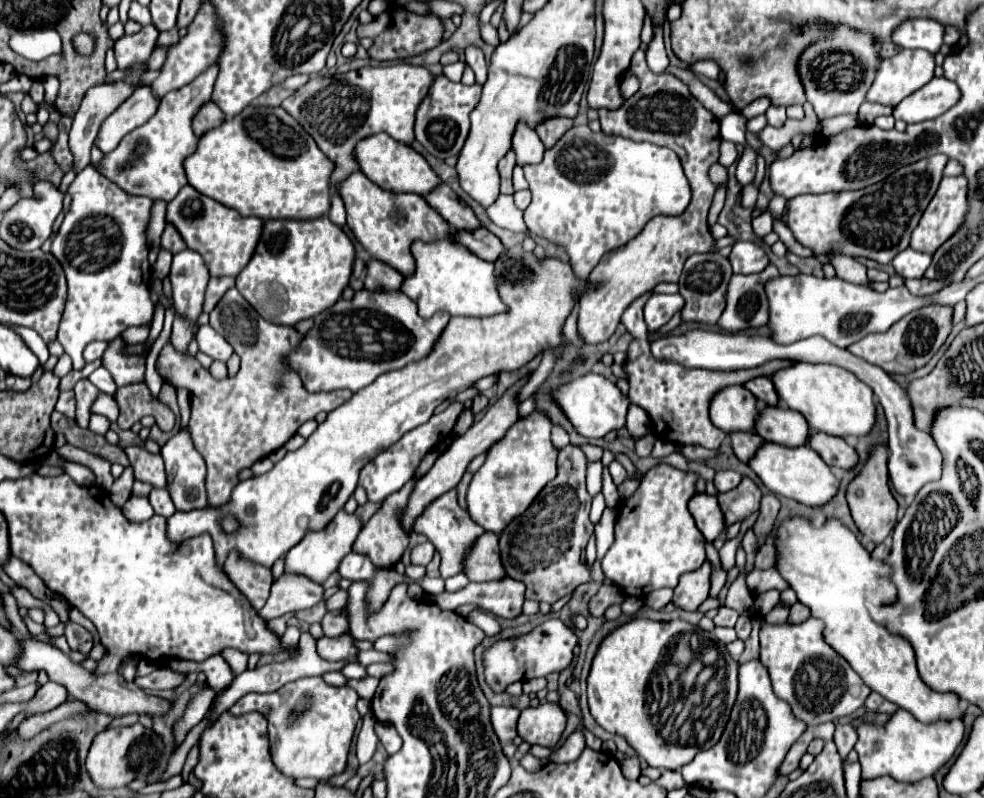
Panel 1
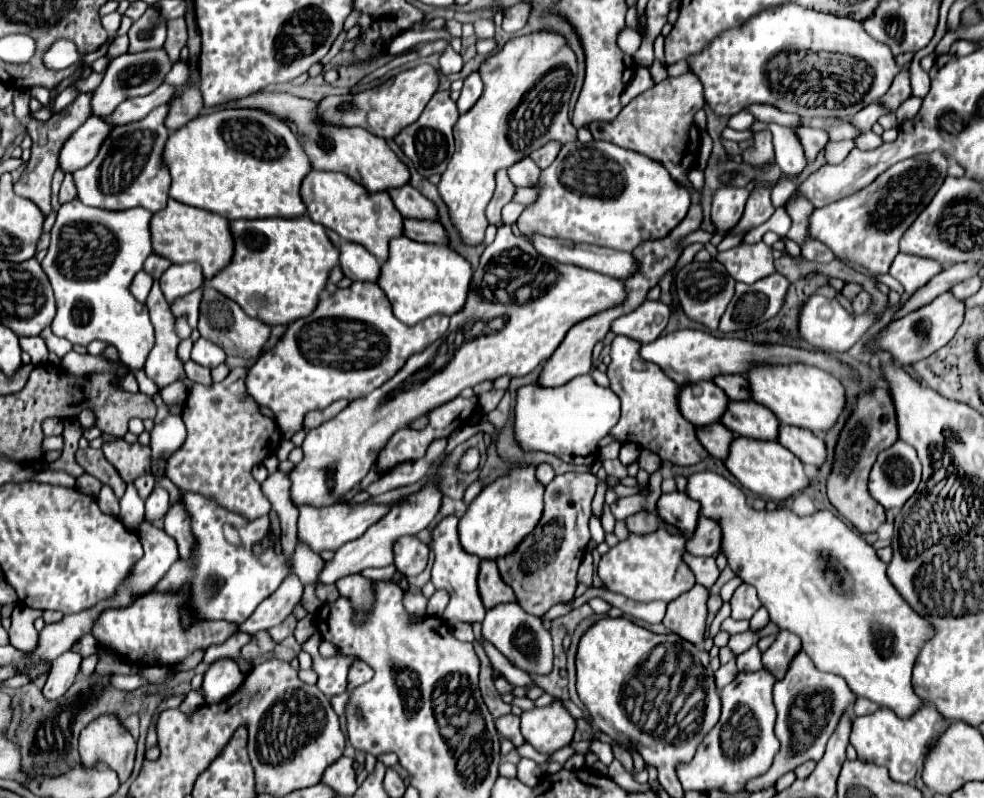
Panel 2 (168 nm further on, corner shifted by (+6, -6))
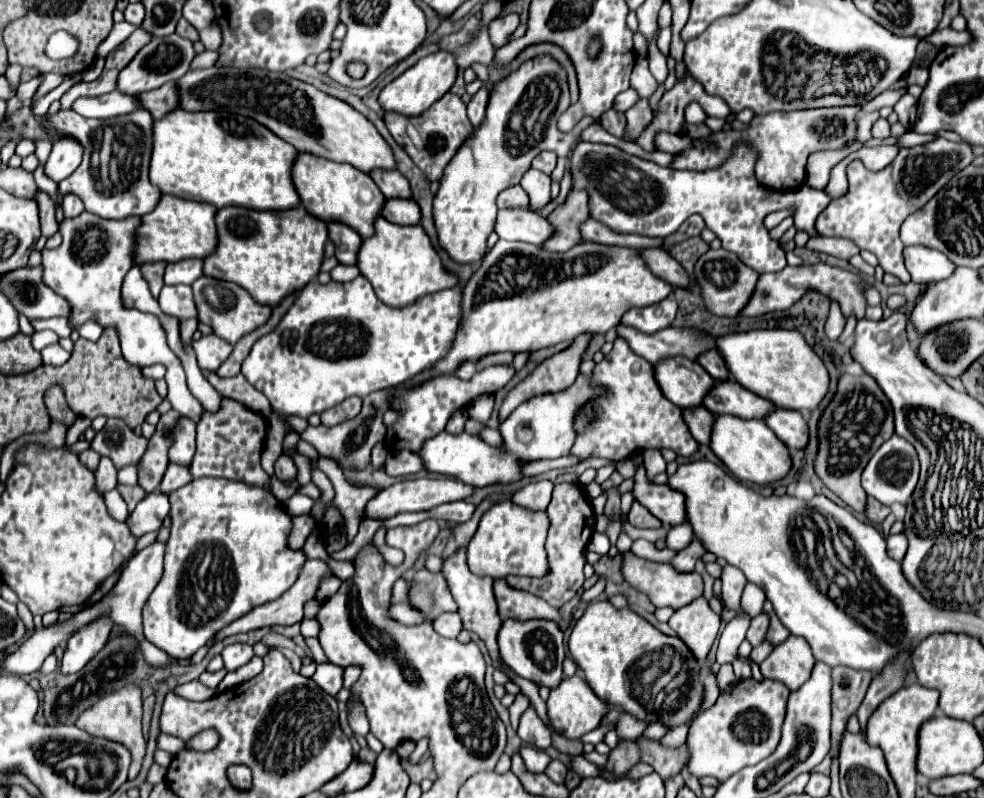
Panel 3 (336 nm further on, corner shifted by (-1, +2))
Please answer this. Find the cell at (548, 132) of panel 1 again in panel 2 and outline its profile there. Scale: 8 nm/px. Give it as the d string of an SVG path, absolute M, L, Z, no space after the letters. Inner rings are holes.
M549 142L549 146L545 146L545 148L541 148L541 150L535 150L535 152L531 154L531 158L533 158L533 162L535 162L541 170L545 170L547 166L553 164L553 160L555 160L557 154L559 154L559 150L561 150L561 146L557 146L555 142Z

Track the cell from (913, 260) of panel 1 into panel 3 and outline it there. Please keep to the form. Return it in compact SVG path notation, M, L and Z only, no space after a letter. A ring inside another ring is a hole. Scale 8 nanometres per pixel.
M926 246L904 248L904 264L912 276L912 282L918 284L932 284L944 280L956 270L956 264L948 262L946 254Z

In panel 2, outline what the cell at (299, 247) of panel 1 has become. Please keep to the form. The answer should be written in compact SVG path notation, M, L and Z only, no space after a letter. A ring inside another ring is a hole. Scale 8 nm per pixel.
M309 216L233 220L229 228L233 236L233 258L229 266L203 284L229 296L245 314L269 326L287 326L311 314L327 284L329 270L337 264L337 248L327 238L325 228Z

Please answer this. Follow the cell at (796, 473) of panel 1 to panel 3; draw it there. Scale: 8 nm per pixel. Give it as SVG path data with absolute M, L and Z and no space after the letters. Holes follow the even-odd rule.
M716 416L710 448L742 482L766 486L786 478L792 470L792 458L788 448L784 446L784 442L780 442L780 438L776 438L776 434L764 422L744 422L732 416Z

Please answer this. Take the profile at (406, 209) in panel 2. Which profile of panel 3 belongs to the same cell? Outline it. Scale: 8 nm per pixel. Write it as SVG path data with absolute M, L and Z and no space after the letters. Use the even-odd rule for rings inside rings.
M374 170L370 172L370 176L374 178L374 182L378 184L378 188L386 198L404 198L404 200L412 198L410 184L398 170Z

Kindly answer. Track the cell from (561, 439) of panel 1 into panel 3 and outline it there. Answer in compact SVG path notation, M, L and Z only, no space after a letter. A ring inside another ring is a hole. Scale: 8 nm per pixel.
M538 480L538 482L530 482L524 488L520 488L512 500L524 508L530 510L544 510L550 502L550 494L552 494L554 484L550 480Z

